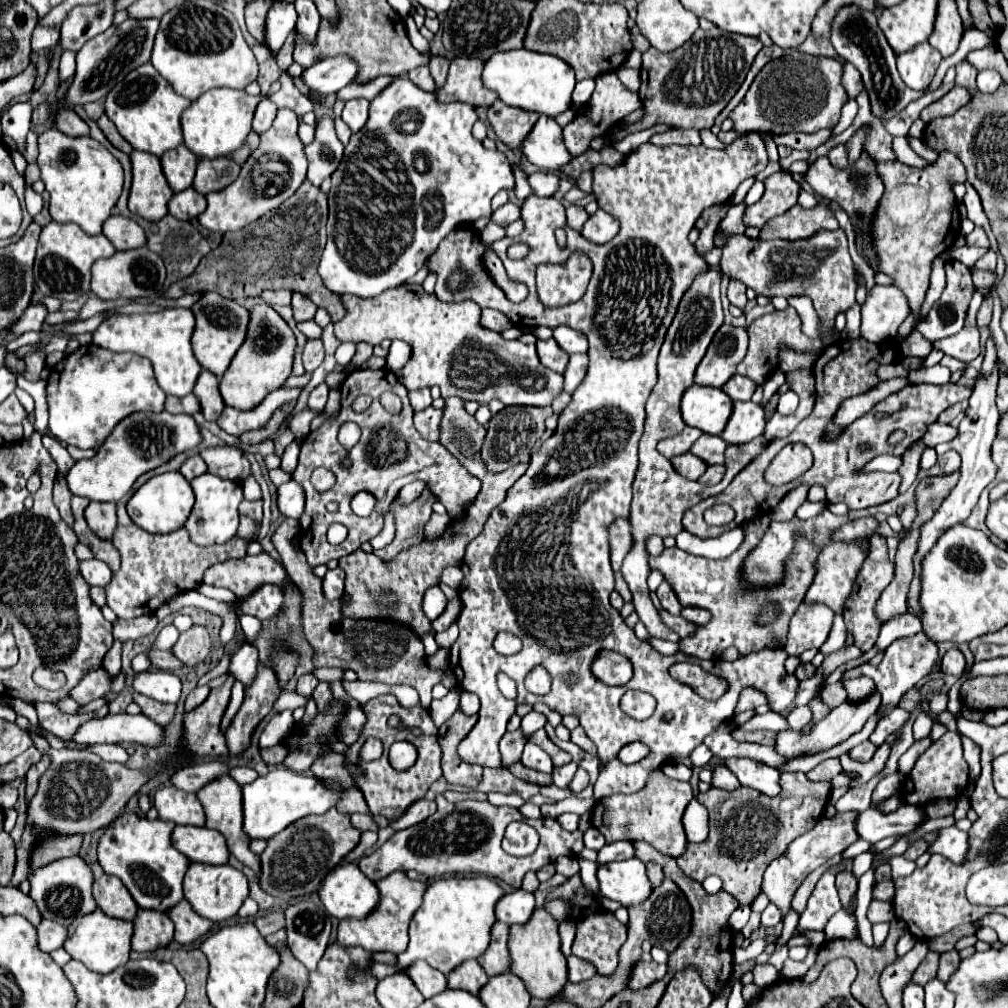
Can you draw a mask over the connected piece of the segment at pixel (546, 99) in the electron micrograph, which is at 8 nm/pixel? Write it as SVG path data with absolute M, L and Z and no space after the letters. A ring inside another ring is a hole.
M525 48L495 52L485 62L481 80L483 86L497 92L505 104L545 116L557 116L571 108L571 92L575 88L575 74L569 64L565 64L557 56L539 54Z

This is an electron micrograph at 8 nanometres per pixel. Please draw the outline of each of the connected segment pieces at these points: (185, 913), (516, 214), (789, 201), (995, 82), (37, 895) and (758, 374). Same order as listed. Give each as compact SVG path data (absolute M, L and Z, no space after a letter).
M181 900L173 908L169 908L167 916L175 924L175 940L179 944L191 944L193 940L207 934L213 926L213 922L209 922L207 918L201 918L199 914L195 914L193 908L189 906L189 902L185 902L185 900Z
M513 202L501 206L501 208L497 208L493 212L493 222L497 222L499 226L507 226L507 224L519 220L519 218L521 218L521 208L517 204L513 204Z
M779 172L769 176L765 180L765 194L761 196L759 202L747 206L743 214L743 224L761 228L765 220L785 214L793 204L797 204L797 194L799 194L799 184L793 180L791 174Z
M983 70L977 74L977 88L979 92L993 92L1003 84L999 72L995 70Z
M79 856L61 858L57 862L51 862L39 870L35 870L29 876L29 884L31 884L29 896L37 904L41 916L49 918L53 922L59 922L63 926L69 926L69 922L73 922L75 918L81 918L85 914L93 912L93 908L97 908L97 904L93 902L93 896L91 896L91 886L93 886L91 868Z
M793 308L787 310L775 310L771 314L765 314L757 320L751 322L751 326L747 326L747 334L749 334L749 348L747 354L743 358L743 362L737 366L737 372L755 380L757 384L761 384L761 380L767 380L771 376L771 372L777 370L777 354L779 354L779 346L789 346L793 350L817 350L821 352L821 342L803 336L801 332L801 318Z

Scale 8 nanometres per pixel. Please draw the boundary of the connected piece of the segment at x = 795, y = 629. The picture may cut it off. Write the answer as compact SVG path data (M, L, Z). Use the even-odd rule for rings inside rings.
M803 602L791 618L785 652L791 656L801 656L809 648L821 648L829 636L833 616L833 610L825 604Z

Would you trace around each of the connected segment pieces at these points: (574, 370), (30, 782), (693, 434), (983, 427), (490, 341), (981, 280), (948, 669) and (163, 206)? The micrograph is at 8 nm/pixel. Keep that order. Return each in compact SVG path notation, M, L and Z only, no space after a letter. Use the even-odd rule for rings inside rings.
M573 354L573 356L569 356L567 368L563 372L563 390L565 392L571 394L575 390L575 386L579 386L583 382L587 364L589 364L587 354Z
M45 754L39 764L35 764L35 766L29 768L29 772L27 772L27 776L25 776L25 778L27 778L27 800L33 798L33 794L35 794L35 790L37 790L37 784L39 784L39 776L47 770L47 766L49 766L49 756Z
M685 426L681 434L671 436L671 438L663 438L663 440L657 444L657 450L659 450L665 458L673 458L673 456L685 454L685 452L689 452L689 448L693 446L693 442L695 442L701 434L703 434L701 430Z
M997 368L993 370L993 374L989 378L977 378L973 394L969 398L969 408L965 412L965 418L959 424L959 434L951 440L951 442L940 443L935 446L937 455L941 455L948 450L957 450L963 464L961 464L961 482L955 486L953 494L949 494L949 498L941 504L941 510L937 510L937 514L925 524L925 530L921 530L921 542L919 542L919 550L917 550L917 558L915 558L915 578L911 582L911 592L909 592L909 600L907 600L907 608L911 614L915 614L917 618L921 616L921 610L917 606L917 590L919 590L919 574L921 574L921 558L929 552L929 546L933 546L933 542L937 542L937 538L953 524L965 522L973 508L977 506L977 500L981 496L981 492L997 478L997 466L989 456L989 442L995 440L995 432L997 432L997 406L995 406L995 388L997 388Z
M397 286L393 290L385 290L375 298L353 298L347 294L341 298L347 308L345 318L335 324L335 336L341 342L381 344L383 336L397 336L399 340L409 342L413 354L407 366L403 366L399 372L399 382L407 390L437 384L443 398L459 396L463 400L477 400L481 404L489 404L491 400L499 398L505 406L551 406L553 398L561 392L561 374L545 370L545 366L541 366L535 344L523 344L521 340L505 342L497 332L481 328L481 308L475 302L439 302L433 294L425 294L421 286Z
M975 270L972 274L972 280L977 288L981 288L981 286L994 287L996 274L990 271Z
M957 648L947 650L947 652L945 652L945 656L943 656L941 670L943 670L945 674L961 676L961 674L963 674L963 670L965 670L965 658L963 658L961 650L957 650Z
M131 152L133 184L129 194L129 210L145 220L155 222L167 214L167 202L173 196L161 162L157 156L147 152Z

